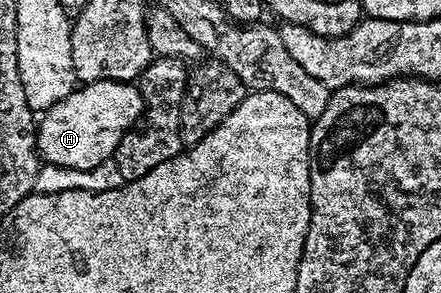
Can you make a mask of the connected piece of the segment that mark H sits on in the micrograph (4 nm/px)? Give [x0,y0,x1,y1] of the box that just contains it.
[36,80,144,170]

